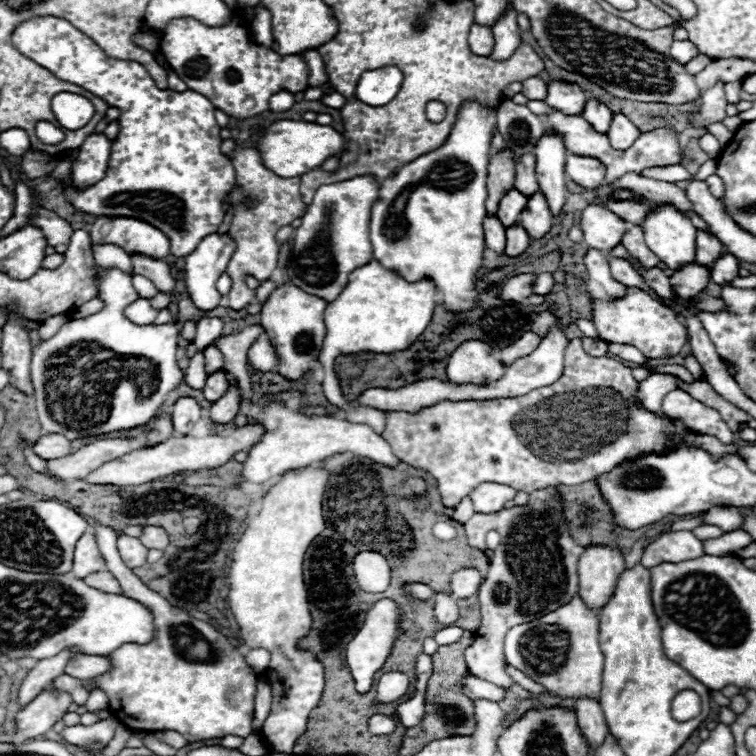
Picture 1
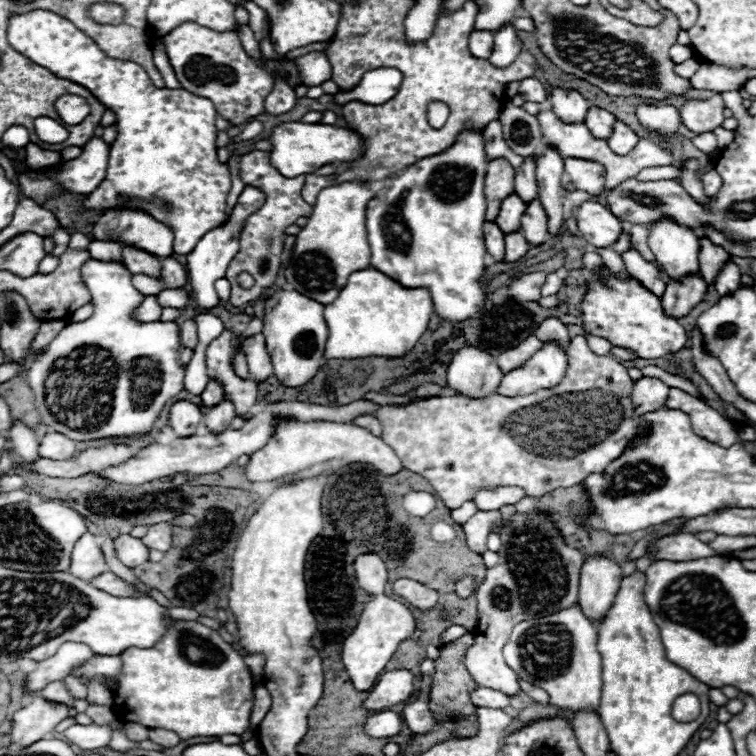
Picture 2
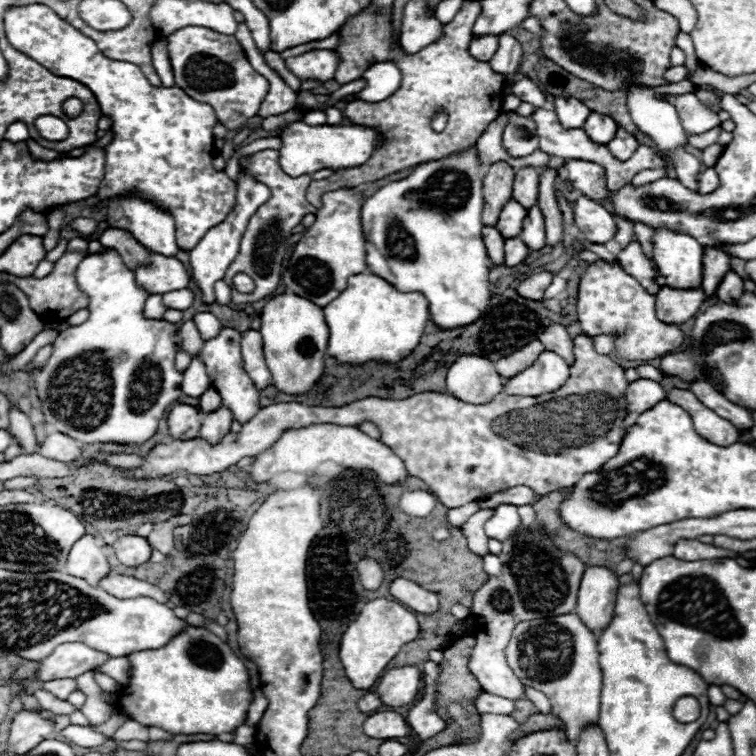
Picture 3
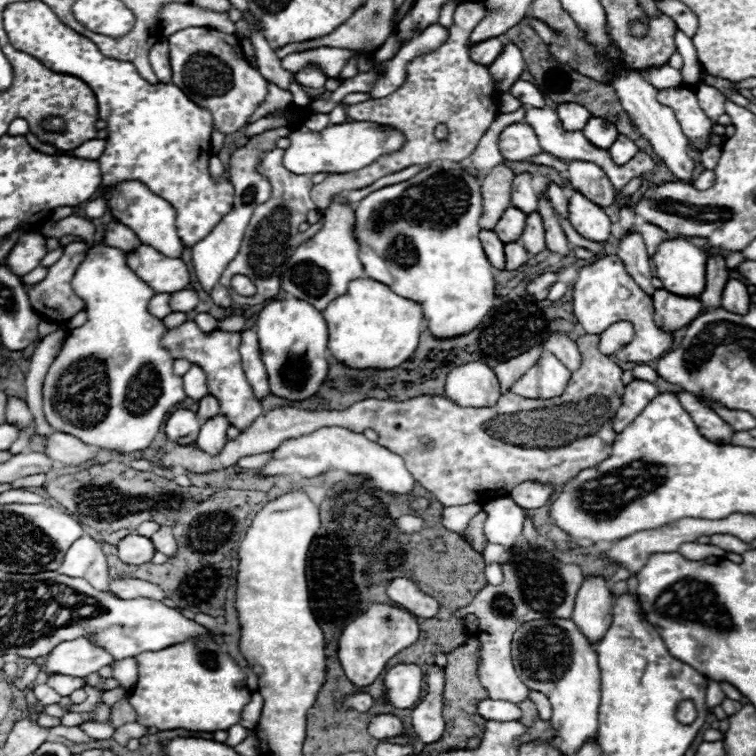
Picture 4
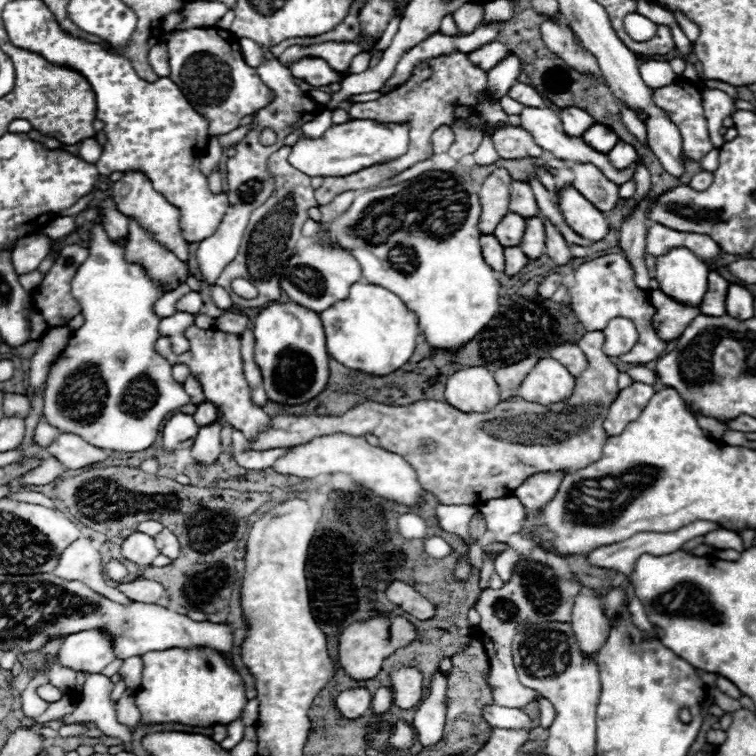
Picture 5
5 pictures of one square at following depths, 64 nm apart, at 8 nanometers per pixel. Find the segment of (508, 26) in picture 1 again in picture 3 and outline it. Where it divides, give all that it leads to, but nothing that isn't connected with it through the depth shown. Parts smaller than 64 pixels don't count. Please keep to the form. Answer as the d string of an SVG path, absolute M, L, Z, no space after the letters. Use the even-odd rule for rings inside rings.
M508 32L500 34L498 36L498 52L488 62L490 68L494 68L494 72L498 72L498 74L504 74L506 84L512 84L516 80L520 60L522 60L522 46Z

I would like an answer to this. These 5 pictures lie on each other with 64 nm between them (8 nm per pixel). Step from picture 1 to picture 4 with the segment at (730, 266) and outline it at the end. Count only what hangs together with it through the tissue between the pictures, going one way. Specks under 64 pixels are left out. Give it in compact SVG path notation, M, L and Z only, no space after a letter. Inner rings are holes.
M730 278L724 286L724 292L722 292L722 306L730 312L738 312L738 314L746 314L748 308L750 308L750 292L748 288L736 280L736 278Z

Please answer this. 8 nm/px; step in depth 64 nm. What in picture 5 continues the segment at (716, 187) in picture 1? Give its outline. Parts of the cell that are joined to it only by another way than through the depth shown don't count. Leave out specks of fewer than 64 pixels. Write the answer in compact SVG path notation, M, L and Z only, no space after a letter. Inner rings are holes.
M700 172L700 174L696 174L692 180L690 180L690 188L694 188L694 190L706 190L710 184L712 184L712 172Z

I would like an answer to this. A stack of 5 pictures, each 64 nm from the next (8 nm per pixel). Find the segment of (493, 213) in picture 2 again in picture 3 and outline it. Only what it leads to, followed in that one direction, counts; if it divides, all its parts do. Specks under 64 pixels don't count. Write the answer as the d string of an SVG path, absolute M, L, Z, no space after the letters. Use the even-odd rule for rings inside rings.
M496 162L490 166L484 178L484 212L482 224L494 226L506 202L512 200L512 182L514 182L514 168L506 162Z

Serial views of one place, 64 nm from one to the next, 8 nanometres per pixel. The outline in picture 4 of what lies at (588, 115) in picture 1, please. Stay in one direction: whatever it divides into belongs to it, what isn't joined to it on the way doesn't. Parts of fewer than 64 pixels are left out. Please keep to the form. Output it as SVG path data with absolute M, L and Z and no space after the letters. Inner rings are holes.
M592 118L586 126L584 126L584 136L586 140L590 140L590 144L594 144L596 148L608 150L610 144L614 144L614 140L618 138L618 130L612 122L602 120L602 118Z

